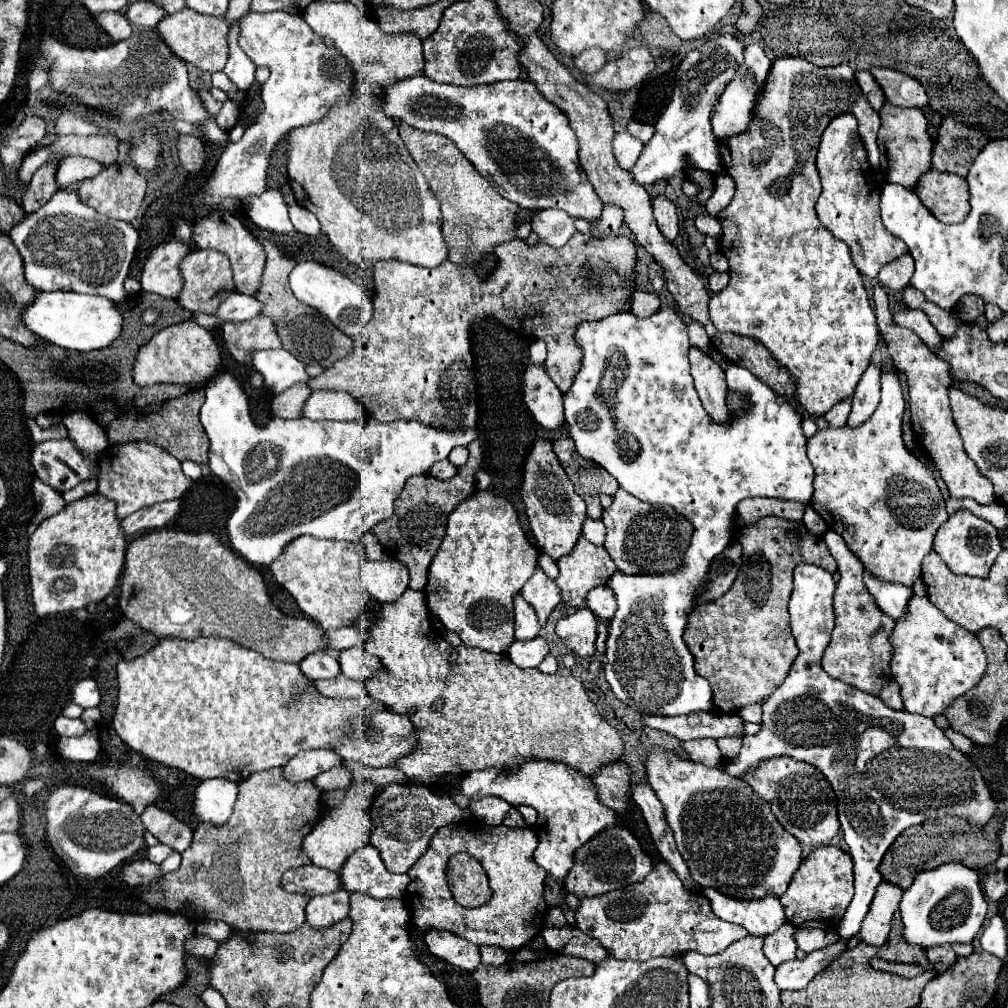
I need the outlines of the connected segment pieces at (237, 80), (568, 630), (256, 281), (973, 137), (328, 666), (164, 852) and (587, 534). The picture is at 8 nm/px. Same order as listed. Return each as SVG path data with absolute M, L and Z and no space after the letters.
M238 24L232 28L232 32L230 32L230 58L228 58L228 62L226 62L226 68L224 68L224 72L226 72L226 76L238 86L238 88L242 88L242 90L248 90L250 86L252 86L252 82L254 82L254 70L256 70L256 66L252 64L252 60L240 50L240 46L238 46L238 40L236 40L236 36L238 36Z
M578 608L574 614L558 620L556 634L576 656L588 658L594 654L596 624L598 618L592 616L592 612L588 612L586 608Z
M216 210L210 216L202 218L194 226L194 242L196 242L196 248L202 248L202 250L212 248L212 250L224 252L230 258L230 264L232 264L234 290L242 292L242 294L256 296L256 292L260 288L260 278L262 278L262 272L264 272L266 254L264 254L262 244L240 224L240 220L236 216Z
M944 118L934 142L932 168L966 178L972 162L988 142L990 136L986 132L956 122L954 118Z
M314 652L308 654L300 662L300 670L310 680L322 680L322 678L336 678L340 674L338 660L328 652Z
M156 844L156 846L150 846L150 848L146 850L148 860L152 860L152 862L162 862L162 860L166 860L172 852L174 852L174 848L164 846L164 844Z
M584 518L584 524L582 524L582 536L584 536L584 538L588 538L592 544L602 546L602 544L604 544L604 536L606 536L604 524L602 524L600 520Z

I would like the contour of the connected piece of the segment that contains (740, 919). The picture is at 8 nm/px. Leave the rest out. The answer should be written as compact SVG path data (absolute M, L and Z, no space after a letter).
M704 888L704 896L708 896L716 916L746 928L750 936L774 934L786 922L778 896L740 900L726 896L716 888Z

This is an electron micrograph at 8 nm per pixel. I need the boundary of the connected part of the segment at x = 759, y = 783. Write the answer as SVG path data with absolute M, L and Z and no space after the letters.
M772 758L764 764L764 768L760 768L760 772L756 772L756 776L748 776L744 782L770 804L776 820L800 844L826 846L838 834L840 822L836 814L836 796L824 776L820 776L816 768L810 768L810 764L800 764L788 758Z

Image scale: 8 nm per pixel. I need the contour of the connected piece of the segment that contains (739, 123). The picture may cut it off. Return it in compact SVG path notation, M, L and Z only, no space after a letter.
M750 44L744 48L744 62L738 64L734 78L728 82L726 90L718 98L714 114L712 114L712 128L714 128L716 138L724 140L730 136L738 136L750 128L750 122L754 118L756 100L762 94L762 86L770 74L770 68L772 68L772 60L766 56L766 52L758 44Z

